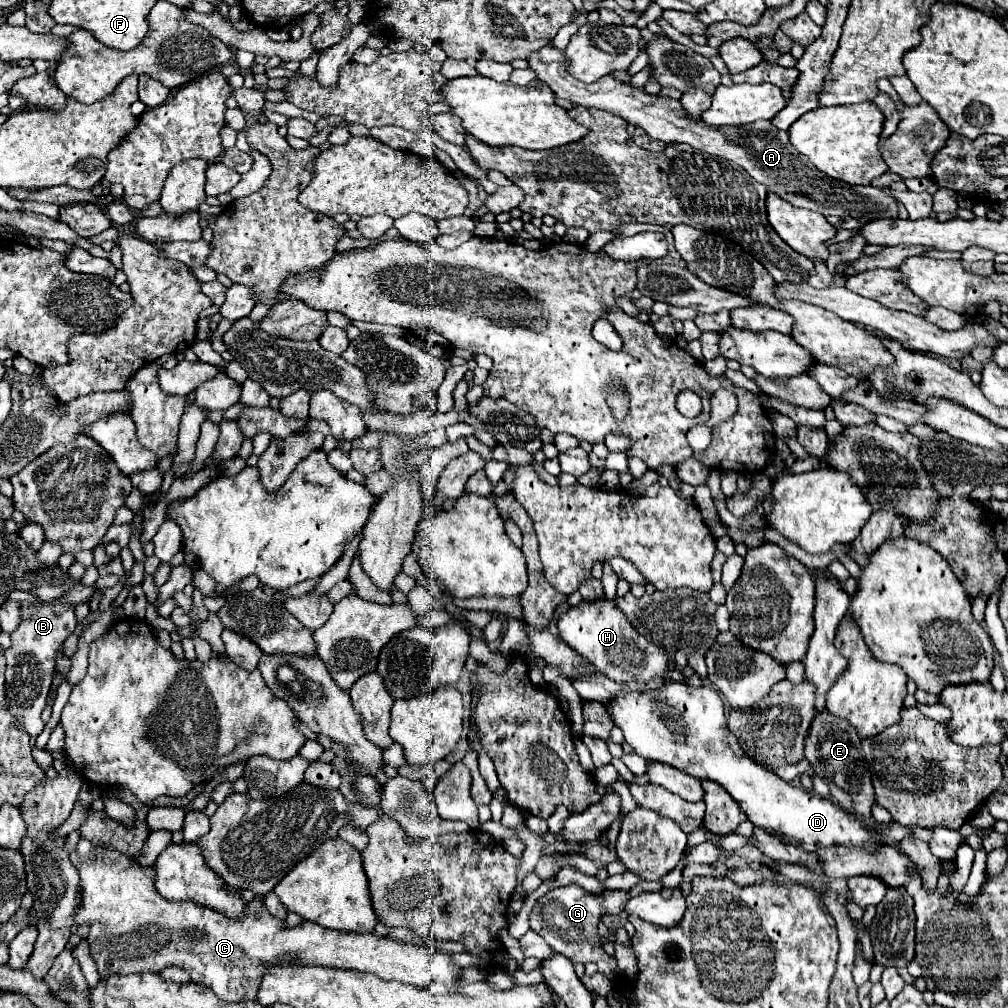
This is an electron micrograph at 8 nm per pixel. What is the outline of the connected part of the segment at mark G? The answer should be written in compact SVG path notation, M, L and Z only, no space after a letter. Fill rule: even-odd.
M569 884L569 886L555 888L555 890L547 892L545 896L541 896L537 900L537 904L533 906L529 920L531 920L531 928L537 934L545 936L545 942L555 952L567 956L575 964L577 962L581 962L581 964L595 962L599 966L599 972L605 974L609 980L613 980L617 976L617 960L615 960L615 956L605 954L597 924L605 912L619 914L623 910L625 902L627 902L627 894L623 890L603 890L599 894L589 894L583 888L579 888L577 884Z

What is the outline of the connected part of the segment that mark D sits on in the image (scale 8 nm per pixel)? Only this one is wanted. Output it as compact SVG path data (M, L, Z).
M663 682L661 688L649 692L621 690L605 702L605 710L639 756L669 764L689 776L721 784L755 826L785 834L805 852L815 852L831 844L867 844L873 848L877 842L873 830L859 822L857 816L843 812L831 800L823 800L817 794L781 780L775 772L753 762L729 732L723 698L715 688L691 688L683 682Z

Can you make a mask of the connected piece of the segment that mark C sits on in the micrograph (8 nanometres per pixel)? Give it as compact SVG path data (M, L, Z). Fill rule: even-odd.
M81 840L77 844L77 850L69 858L73 866L79 870L81 898L83 898L75 916L75 926L89 924L91 928L87 936L89 954L97 964L101 980L109 980L109 976L113 974L159 972L167 966L179 966L189 972L193 982L209 986L223 1002L255 1000L255 992L265 966L271 966L277 960L301 960L303 964L373 972L381 980L401 980L417 988L425 988L431 982L441 982L443 986L455 986L461 982L461 968L453 966L451 952L433 952L425 946L421 948L413 944L403 944L389 936L329 930L313 922L301 922L295 928L285 928L281 920L273 918L267 912L263 900L259 898L251 902L251 916L245 916L241 920L231 920L211 908L203 908L191 902L169 902L155 888L155 868L143 868L129 856L123 856L121 852L115 850L93 846L87 840Z

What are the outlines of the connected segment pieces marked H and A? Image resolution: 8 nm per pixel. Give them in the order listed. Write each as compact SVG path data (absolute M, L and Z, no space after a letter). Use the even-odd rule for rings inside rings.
M581 600L577 606L571 606L559 616L557 628L563 642L567 642L577 654L587 658L599 672L615 682L649 682L669 670L665 650L643 638L615 600Z
M551 44L535 52L535 56L529 56L527 62L529 62L529 68L537 74L537 78L555 92L555 96L567 98L573 104L593 106L593 108L607 110L615 116L621 116L629 124L641 126L651 140L661 140L665 144L671 144L671 142L689 144L695 150L737 162L753 180L765 184L769 192L775 192L777 196L789 200L791 204L799 208L815 210L823 216L853 216L853 218L867 218L867 220L897 218L899 214L895 198L885 194L885 188L877 188L871 184L849 186L819 172L807 160L807 156L795 152L795 148L789 142L787 132L777 130L769 120L757 120L755 124L749 124L743 128L711 128L709 124L703 124L703 122L691 122L687 120L687 114L683 112L683 106L679 104L679 100L651 96L645 90L633 88L613 76L603 76L601 80L597 80L597 84L583 84L575 80L565 70L567 60L563 52L555 50Z

